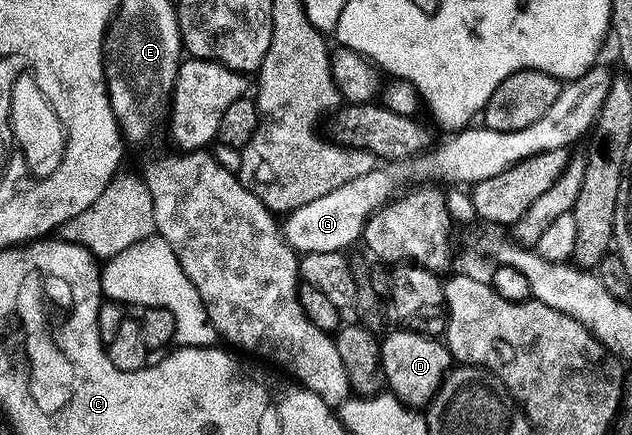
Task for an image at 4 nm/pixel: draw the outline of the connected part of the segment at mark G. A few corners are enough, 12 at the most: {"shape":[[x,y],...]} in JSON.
{"shape":[[614,71],[566,83],[519,132],[460,131],[288,215],[301,256],[344,253],[417,177],[473,186],[596,125]]}

